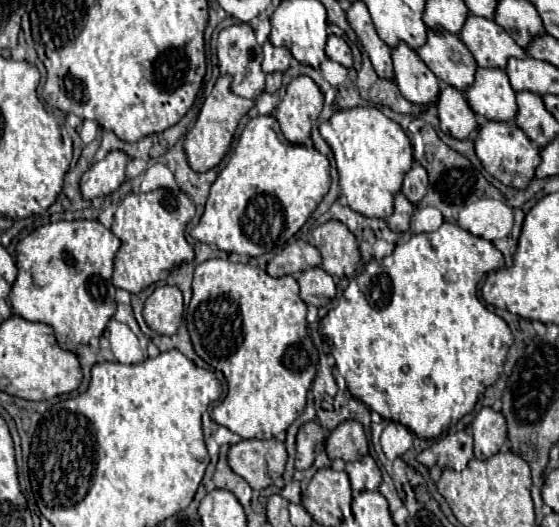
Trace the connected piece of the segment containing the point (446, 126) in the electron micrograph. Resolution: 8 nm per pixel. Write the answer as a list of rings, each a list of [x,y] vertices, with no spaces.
[[[449,85],[441,87],[437,111],[441,121],[441,131],[455,139],[465,141],[479,131],[477,115],[471,111],[471,107],[467,107],[465,95],[455,87],[449,87]]]

